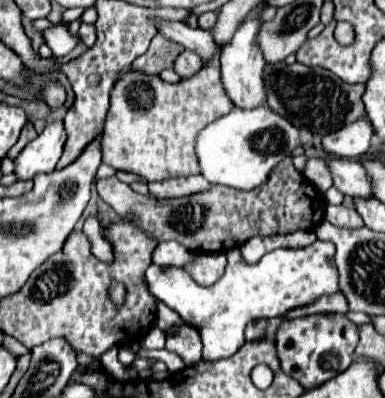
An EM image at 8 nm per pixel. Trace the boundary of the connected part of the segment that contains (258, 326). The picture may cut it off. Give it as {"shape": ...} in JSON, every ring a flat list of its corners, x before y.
{"shape":[[260,319,249,322,245,328,244,333,246,341,253,341,264,337,267,325,267,319]]}

